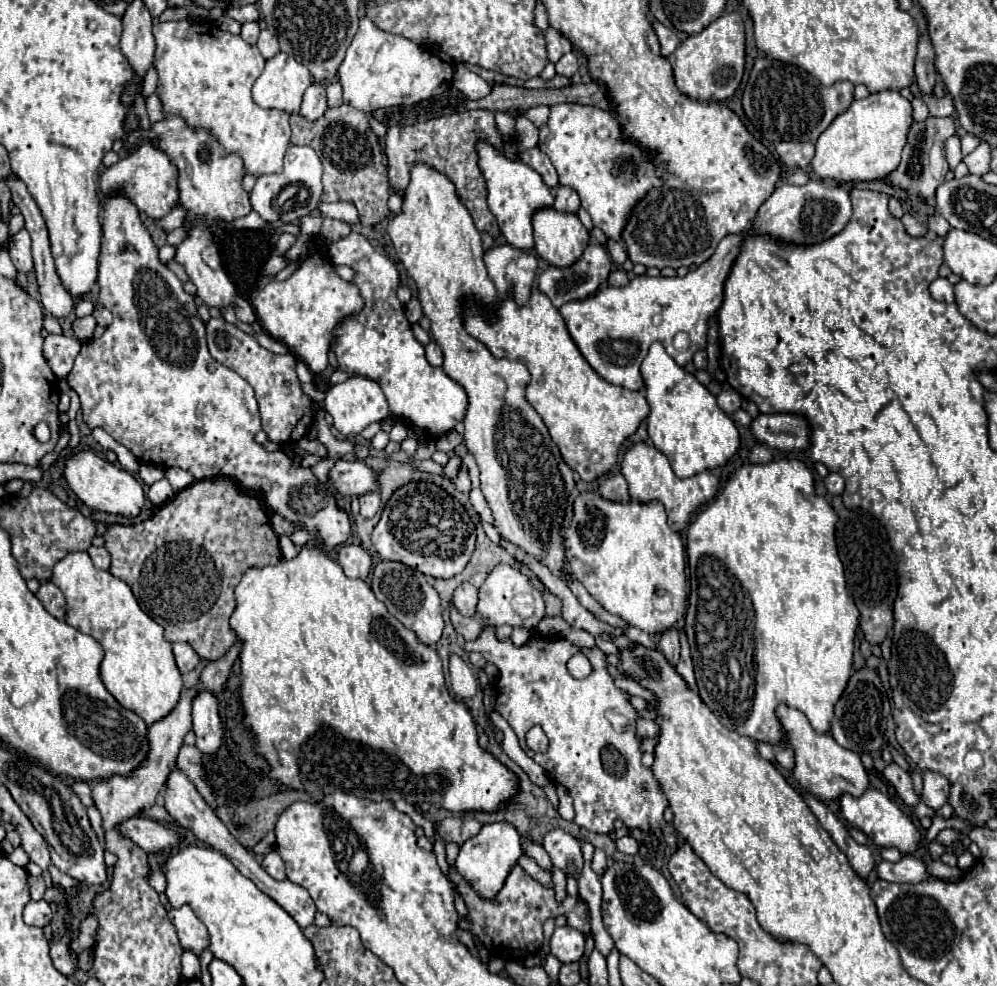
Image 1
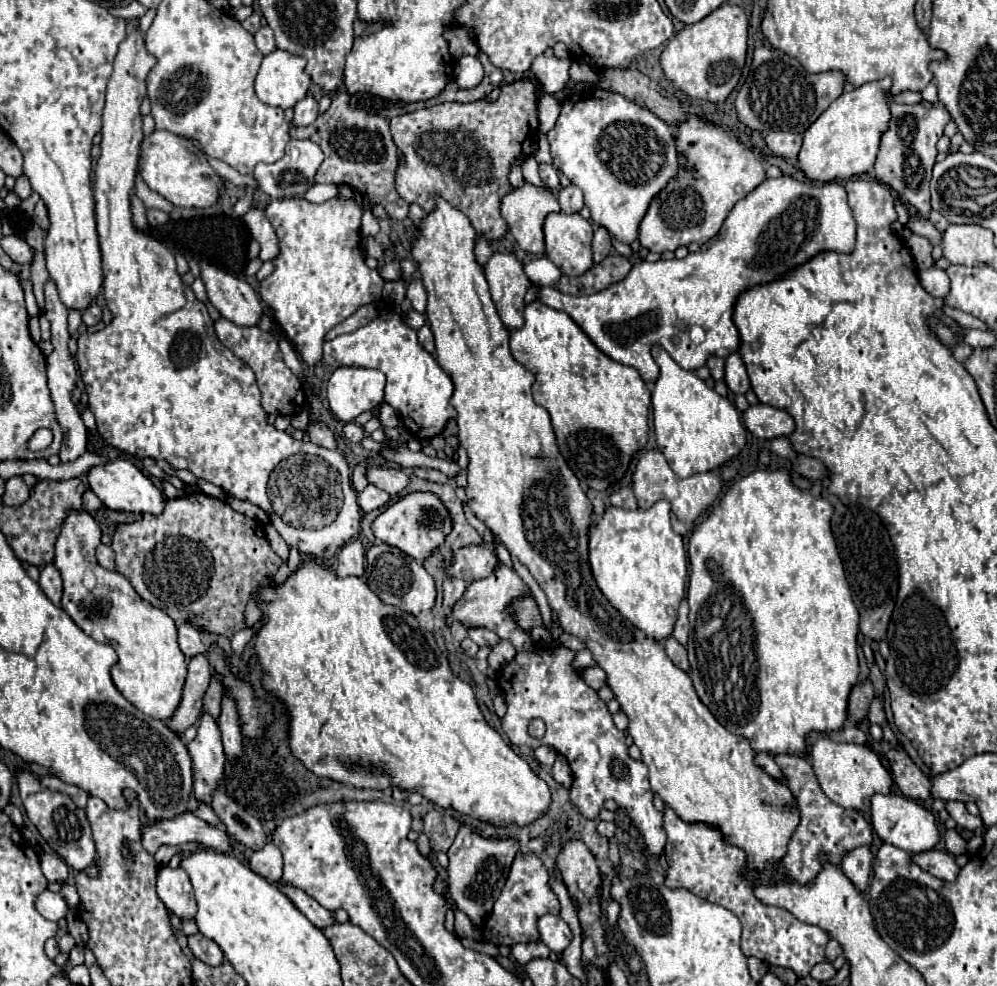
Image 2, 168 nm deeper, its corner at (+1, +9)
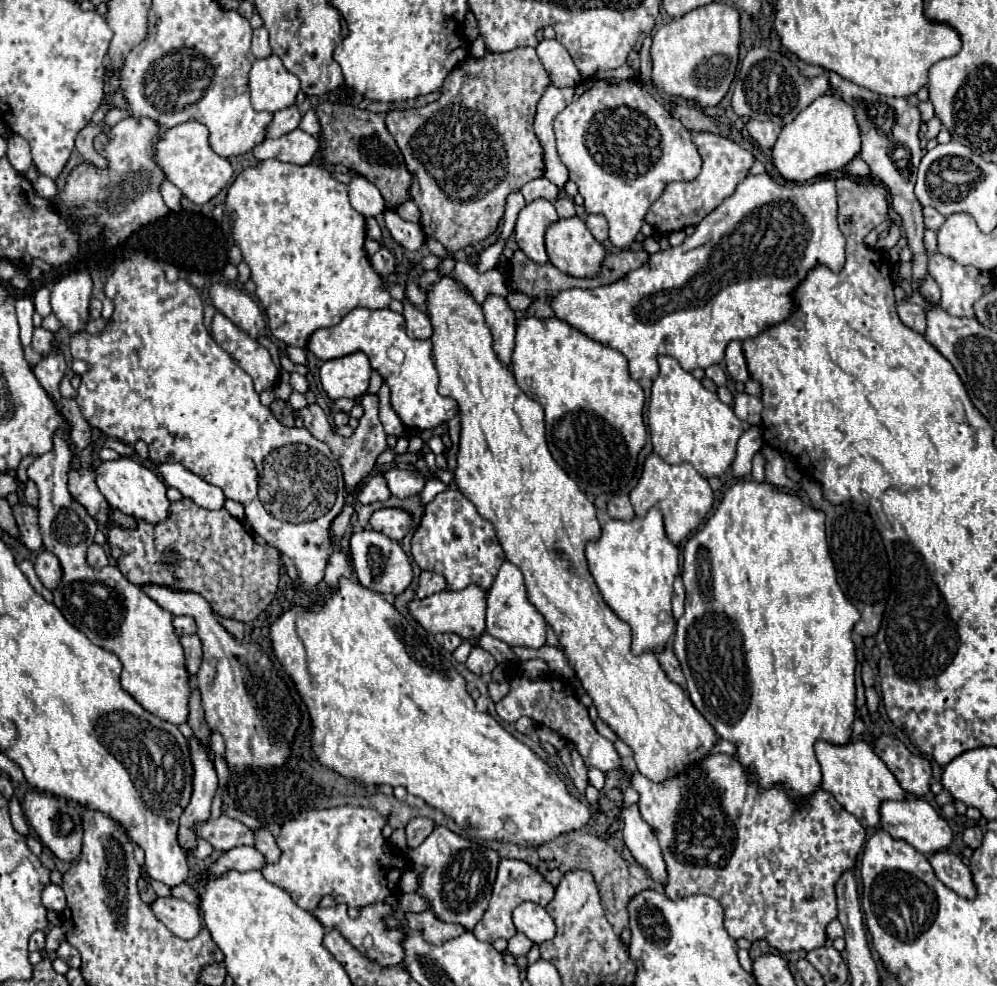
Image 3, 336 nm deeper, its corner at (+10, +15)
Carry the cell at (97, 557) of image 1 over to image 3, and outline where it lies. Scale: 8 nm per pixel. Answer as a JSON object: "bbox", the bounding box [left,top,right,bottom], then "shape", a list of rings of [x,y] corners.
{"bbox":[86,543,108,569],"shape":[[[92,543],[92,545],[88,547],[86,561],[88,561],[88,565],[90,565],[92,569],[102,569],[102,567],[108,565],[108,557],[106,557],[104,549],[102,549],[100,545],[96,545],[96,543]]]}

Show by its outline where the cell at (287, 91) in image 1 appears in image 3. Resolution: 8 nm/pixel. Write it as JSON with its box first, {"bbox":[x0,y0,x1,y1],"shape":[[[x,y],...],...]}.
{"bbox":[250,55,300,113],"shape":[[[270,55],[256,59],[250,69],[250,95],[256,111],[276,113],[292,107],[300,91],[300,81],[294,73],[288,73],[280,57]]]}

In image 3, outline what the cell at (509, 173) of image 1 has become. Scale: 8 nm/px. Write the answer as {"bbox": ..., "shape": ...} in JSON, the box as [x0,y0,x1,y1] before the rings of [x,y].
{"bbox":[514,199,558,265],"shape":[[[538,199],[526,205],[518,215],[516,229],[514,229],[516,243],[538,265],[548,263],[548,255],[544,247],[544,233],[556,221],[558,221],[558,213],[554,205],[546,199]]]}

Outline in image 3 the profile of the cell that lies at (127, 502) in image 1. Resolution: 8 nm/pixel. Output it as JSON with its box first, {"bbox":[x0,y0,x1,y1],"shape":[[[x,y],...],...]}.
{"bbox":[96,457,170,523],"shape":[[[120,457],[116,461],[104,461],[96,469],[96,483],[112,509],[120,509],[122,513],[138,521],[148,521],[148,523],[160,523],[168,519],[168,509],[170,509],[170,501],[166,497],[168,487],[146,465],[130,457]]]}

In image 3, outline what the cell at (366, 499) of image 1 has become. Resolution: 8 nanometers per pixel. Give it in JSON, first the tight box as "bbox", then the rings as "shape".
{"bbox":[358,475,390,503],"shape":[[[372,475],[364,481],[364,485],[360,487],[358,493],[358,501],[360,503],[374,503],[374,501],[386,501],[390,497],[390,489],[388,483],[384,481],[382,475]]]}

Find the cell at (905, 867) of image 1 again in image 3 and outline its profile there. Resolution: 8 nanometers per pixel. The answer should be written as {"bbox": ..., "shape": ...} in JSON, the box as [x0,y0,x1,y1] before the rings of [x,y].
{"bbox":[930,851,976,899],"shape":[[[940,851],[940,853],[930,857],[930,863],[936,871],[936,877],[946,887],[956,891],[964,899],[976,897],[976,887],[974,887],[974,881],[972,881],[972,873],[956,855],[952,855],[948,851]]]}

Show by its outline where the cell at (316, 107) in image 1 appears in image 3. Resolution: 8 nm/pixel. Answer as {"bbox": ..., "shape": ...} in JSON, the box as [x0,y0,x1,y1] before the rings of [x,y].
{"bbox":[266,107,300,139],"shape":[[[288,107],[288,109],[282,109],[282,111],[276,111],[268,129],[266,129],[266,137],[268,139],[276,139],[276,137],[282,137],[290,131],[294,131],[300,123],[300,113],[298,113],[298,107]]]}

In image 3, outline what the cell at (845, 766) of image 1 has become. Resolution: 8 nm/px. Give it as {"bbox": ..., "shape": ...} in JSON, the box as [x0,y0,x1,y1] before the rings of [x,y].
{"bbox":[814,741,906,829],"shape":[[[818,741],[814,747],[816,747],[818,763],[822,767],[822,789],[830,791],[836,797],[836,801],[848,813],[852,813],[866,829],[878,827],[882,801],[906,799],[906,791],[900,787],[898,779],[890,773],[890,769],[872,751],[868,743],[852,741],[848,745],[832,745],[826,741]]]}

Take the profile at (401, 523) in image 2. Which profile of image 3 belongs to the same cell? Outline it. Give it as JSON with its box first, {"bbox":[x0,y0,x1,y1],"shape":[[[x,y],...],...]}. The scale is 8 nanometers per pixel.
{"bbox":[370,509,412,541],"shape":[[[380,509],[372,515],[370,525],[374,531],[380,531],[394,541],[400,541],[412,529],[412,517],[402,509]]]}

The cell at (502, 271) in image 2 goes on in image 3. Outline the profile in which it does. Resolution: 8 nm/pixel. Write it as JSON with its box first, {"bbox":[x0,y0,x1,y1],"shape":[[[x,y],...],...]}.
{"bbox":[484,295,516,367],"shape":[[[490,295],[484,305],[484,317],[486,317],[486,325],[492,331],[494,337],[494,353],[498,355],[502,365],[510,367],[510,357],[514,351],[514,333],[516,333],[516,319],[514,319],[514,311],[508,307],[504,297],[498,295]]]}

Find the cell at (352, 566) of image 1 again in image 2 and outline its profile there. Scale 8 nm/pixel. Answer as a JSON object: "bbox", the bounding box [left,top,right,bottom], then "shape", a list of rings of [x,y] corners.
{"bbox":[335,541,365,577],"shape":[[[351,541],[337,555],[337,571],[335,573],[339,577],[349,577],[349,575],[361,577],[363,571],[365,571],[365,549],[363,549],[361,541]]]}

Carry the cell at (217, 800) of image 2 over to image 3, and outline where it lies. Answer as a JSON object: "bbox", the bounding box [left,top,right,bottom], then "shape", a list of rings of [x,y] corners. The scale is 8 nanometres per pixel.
{"bbox":[256,829,280,863],"shape":[[[256,829],[256,849],[264,855],[266,863],[276,863],[280,859],[280,849],[276,845],[276,837],[266,829]]]}

